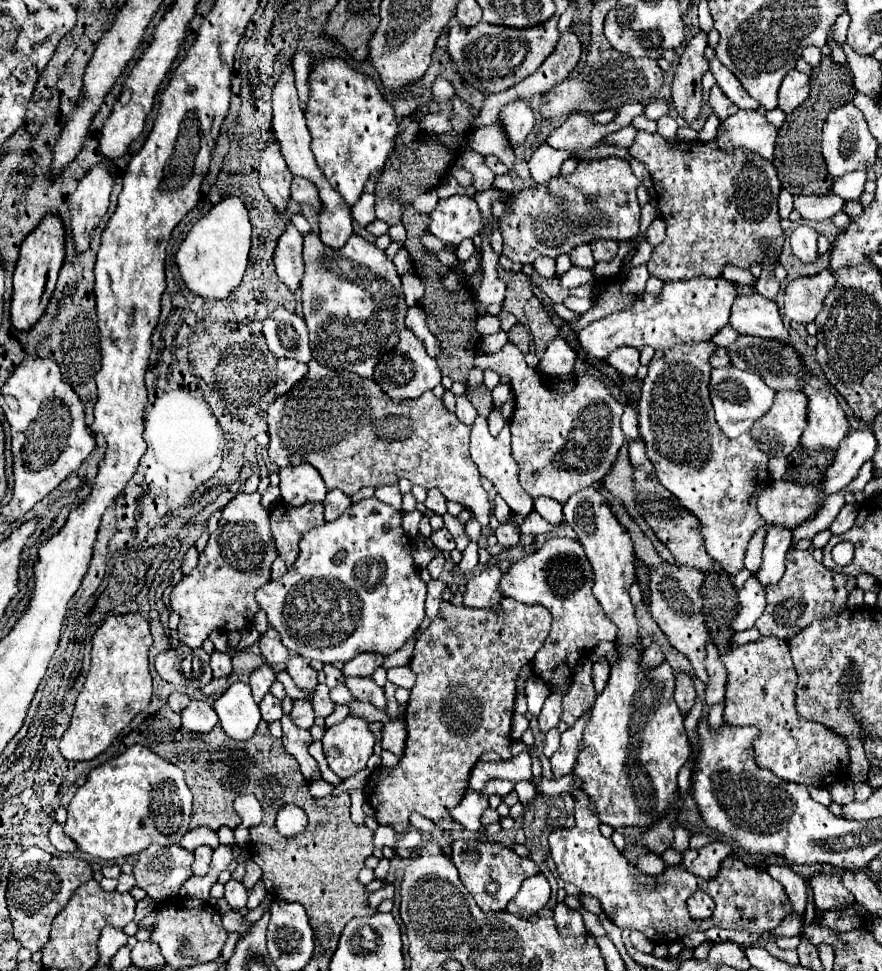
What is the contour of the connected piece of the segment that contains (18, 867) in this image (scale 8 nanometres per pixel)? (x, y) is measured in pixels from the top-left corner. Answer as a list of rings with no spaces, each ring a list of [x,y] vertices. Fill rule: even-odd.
[[[28,848],[22,856],[18,856],[12,864],[12,872],[8,878],[8,910],[14,926],[14,938],[28,948],[30,952],[42,950],[50,936],[50,924],[54,916],[66,906],[72,892],[92,880],[92,868],[86,860],[76,856],[52,856],[42,848]]]

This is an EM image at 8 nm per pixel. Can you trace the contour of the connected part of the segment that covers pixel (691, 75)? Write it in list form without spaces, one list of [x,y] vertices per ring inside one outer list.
[[[696,32],[692,40],[686,44],[680,64],[676,66],[674,84],[672,84],[672,102],[678,114],[692,122],[702,106],[702,76],[708,72],[708,62],[704,58],[704,50],[708,46],[708,34]]]

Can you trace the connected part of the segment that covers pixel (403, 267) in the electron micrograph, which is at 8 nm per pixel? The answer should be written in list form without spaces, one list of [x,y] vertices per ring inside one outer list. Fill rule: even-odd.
[[[401,248],[393,259],[399,277],[413,267],[413,261],[405,248]]]

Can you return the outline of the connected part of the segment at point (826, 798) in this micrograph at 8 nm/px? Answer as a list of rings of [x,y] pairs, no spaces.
[[[808,786],[808,791],[813,800],[821,803],[824,806],[830,804],[830,794],[826,788],[820,788],[815,786]]]

